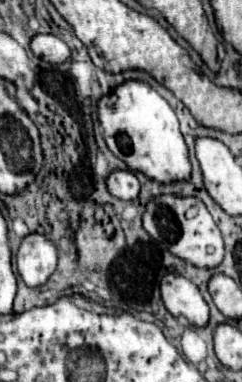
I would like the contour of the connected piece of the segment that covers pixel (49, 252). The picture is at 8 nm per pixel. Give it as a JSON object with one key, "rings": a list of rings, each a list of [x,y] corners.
{"rings":[[[32,233],[22,239],[22,245],[16,255],[16,267],[22,281],[28,287],[32,289],[42,287],[54,273],[56,261],[58,261],[58,251],[44,235]]]}

